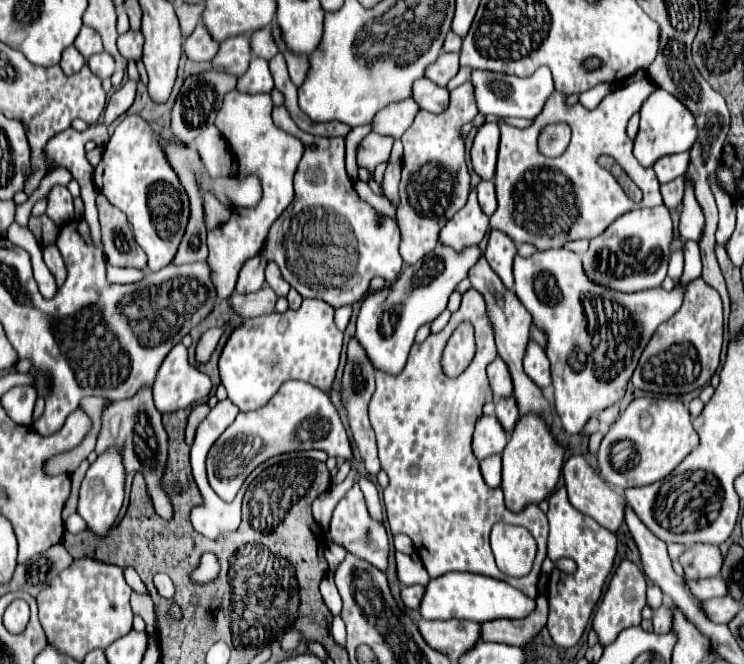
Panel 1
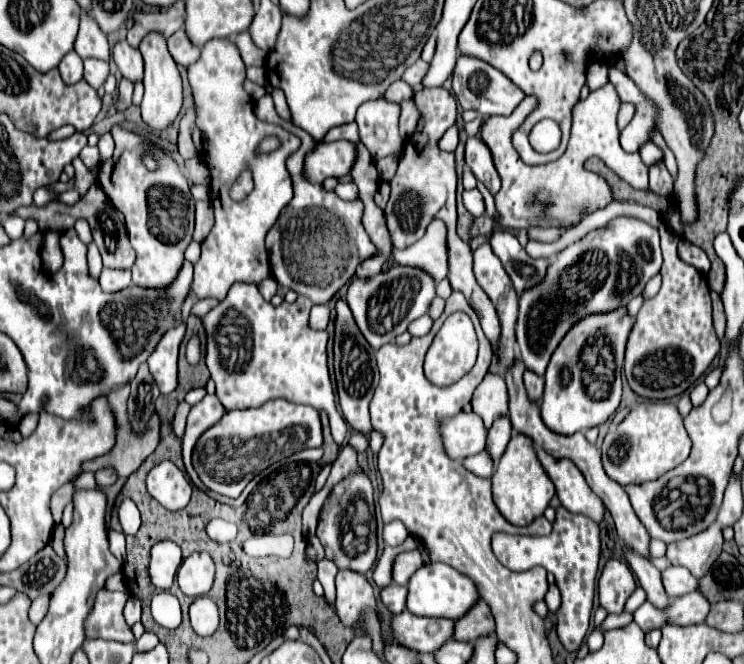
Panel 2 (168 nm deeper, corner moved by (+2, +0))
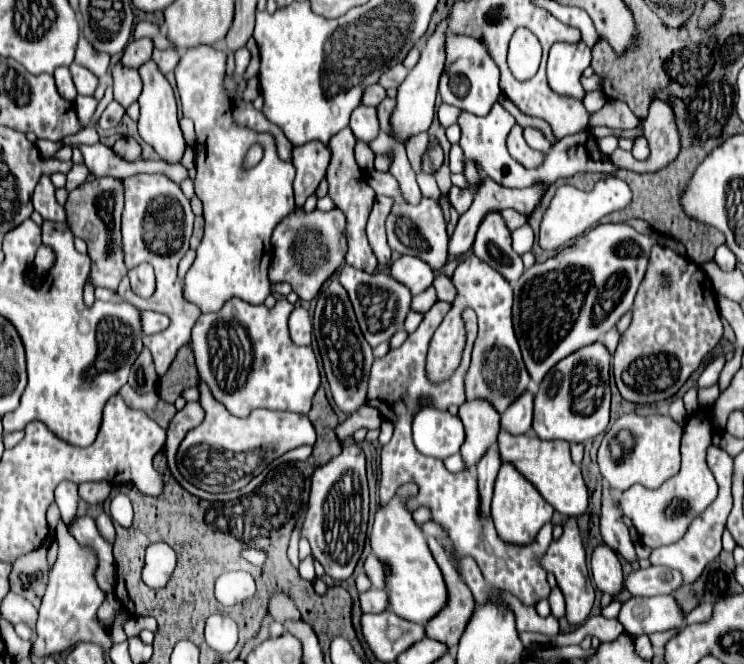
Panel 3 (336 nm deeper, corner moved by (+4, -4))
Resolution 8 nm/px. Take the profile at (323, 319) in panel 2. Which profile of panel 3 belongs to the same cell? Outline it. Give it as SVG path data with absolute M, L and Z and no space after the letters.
M304 306L300 308L300 312L296 310L294 314L290 314L290 338L300 346L312 342L312 316Z

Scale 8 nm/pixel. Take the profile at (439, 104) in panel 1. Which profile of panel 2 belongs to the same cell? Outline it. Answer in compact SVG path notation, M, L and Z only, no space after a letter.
M396 80L396 82L392 82L392 84L388 86L388 92L384 94L384 98L386 98L388 102L402 102L404 98L412 98L412 88L410 88L406 82Z

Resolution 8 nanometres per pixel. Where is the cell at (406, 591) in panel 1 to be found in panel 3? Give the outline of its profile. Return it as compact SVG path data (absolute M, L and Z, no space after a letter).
M368 590L364 594L360 594L360 606L362 606L362 612L372 612L372 614L378 614L378 612L384 612L388 610L388 594L384 590Z

